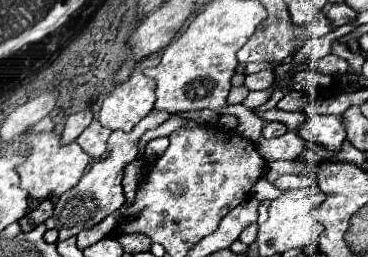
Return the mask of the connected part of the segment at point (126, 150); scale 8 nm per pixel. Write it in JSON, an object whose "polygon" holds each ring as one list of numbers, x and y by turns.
{"polygon":[[151,109,151,113,147,113,147,117,143,117,139,121,139,125,135,125,135,129,131,129,129,133,125,131,113,131,111,137,109,137,109,157,99,161,99,163,93,163,91,169,79,179,79,183,69,189,67,193,63,193,59,199,57,199,57,205,55,205,55,213,53,213,53,219,57,223,57,231,59,231,59,241,61,239,67,239,71,235,77,235,79,231,83,229,91,229,93,225,101,223,107,215,115,213,123,203,125,203,125,193,123,193,123,185,121,185,121,179,123,179,123,169,137,157,139,153,139,147,137,143,141,141,143,133,149,131,149,129,155,129,159,127,161,123,165,123,171,115,167,111,157,111,157,109]]}

